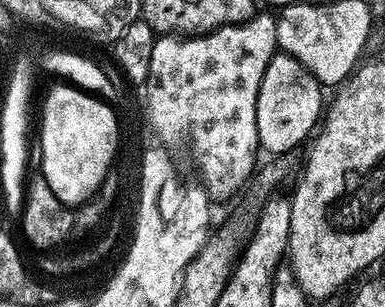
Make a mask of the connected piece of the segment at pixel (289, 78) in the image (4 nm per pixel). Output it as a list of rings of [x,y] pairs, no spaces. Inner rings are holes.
[[[277,53],[270,65],[266,65],[266,73],[262,73],[262,85],[258,89],[256,124],[260,147],[272,155],[284,155],[304,138],[307,140],[317,130],[322,119],[325,103],[320,91],[321,83],[295,57]]]

